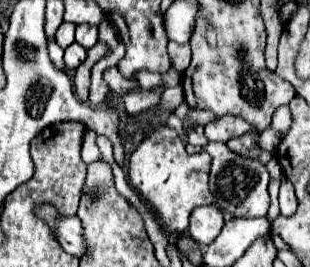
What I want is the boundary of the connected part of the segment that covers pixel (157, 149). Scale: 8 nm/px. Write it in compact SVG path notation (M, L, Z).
M166 126L152 132L132 152L128 162L128 180L136 192L156 210L164 230L184 232L188 228L188 216L194 208L212 204L212 192L208 190L210 156L206 152L188 154L178 134Z

